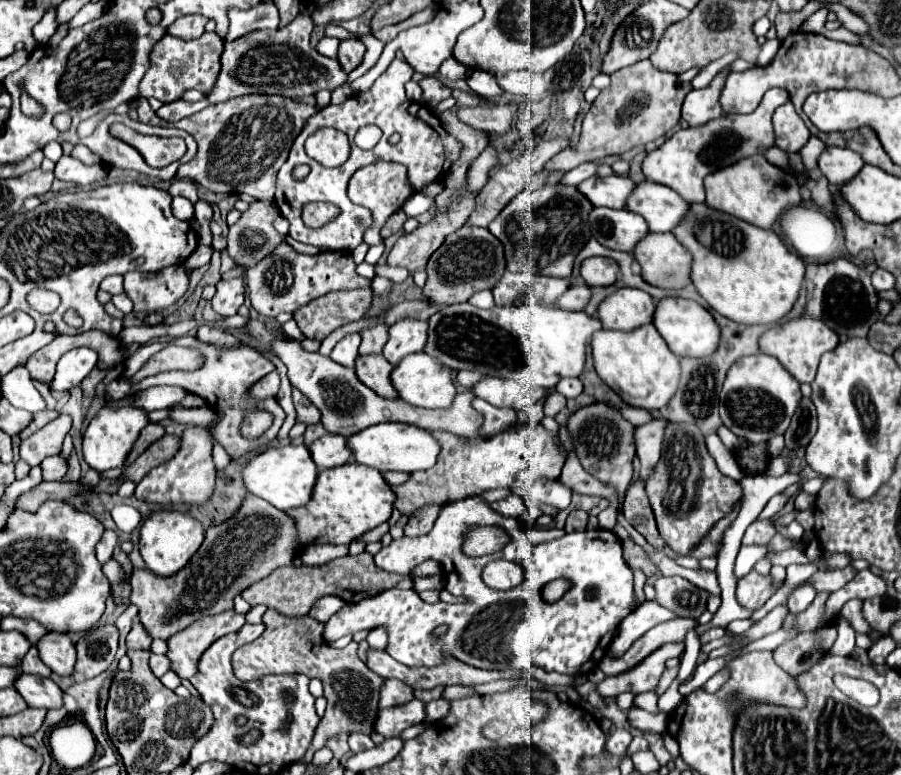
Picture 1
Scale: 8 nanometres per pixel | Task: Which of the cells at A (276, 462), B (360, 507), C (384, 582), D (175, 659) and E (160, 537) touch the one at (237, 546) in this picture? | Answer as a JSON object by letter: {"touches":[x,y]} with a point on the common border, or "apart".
{"A":{"touches":[267,501]},"B":{"touches":[295,527]},"C":{"touches":[265,576]},"D":{"touches":[196,621]},"E":{"touches":[183,566]}}

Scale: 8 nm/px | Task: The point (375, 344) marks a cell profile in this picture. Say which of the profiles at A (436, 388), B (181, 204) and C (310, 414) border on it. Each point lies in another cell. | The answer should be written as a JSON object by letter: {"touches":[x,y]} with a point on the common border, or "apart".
{"A":"apart","B":"apart","C":"apart"}

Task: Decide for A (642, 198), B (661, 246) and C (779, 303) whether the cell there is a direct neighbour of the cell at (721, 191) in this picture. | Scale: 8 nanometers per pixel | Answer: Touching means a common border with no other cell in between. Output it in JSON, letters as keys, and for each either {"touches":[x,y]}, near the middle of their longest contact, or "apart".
{"A":"apart","B":"apart","C":{"touches":[736,216]}}

